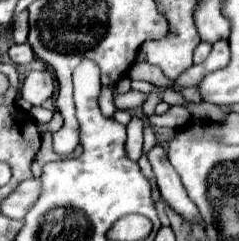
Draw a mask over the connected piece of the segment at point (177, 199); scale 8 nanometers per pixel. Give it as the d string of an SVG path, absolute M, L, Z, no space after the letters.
M154 145L148 153L146 153L150 165L152 165L152 171L154 171L154 177L156 177L156 183L158 183L158 189L162 193L162 199L166 199L166 203L170 203L170 207L180 213L182 217L186 219L194 219L198 215L198 209L194 207L194 203L190 201L190 197L186 195L186 189L180 181L180 175L176 173L176 169L170 165L168 161L168 155L166 151L160 147L160 145Z

